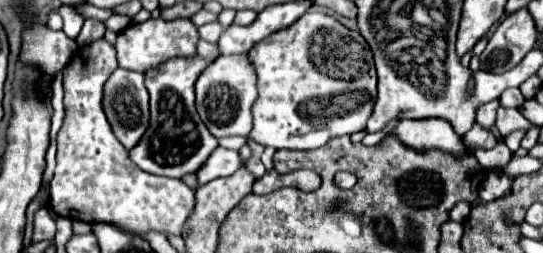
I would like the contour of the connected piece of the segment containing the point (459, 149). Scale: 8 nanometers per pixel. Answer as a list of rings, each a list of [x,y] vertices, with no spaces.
[[[422,118],[422,120],[402,120],[392,132],[400,142],[414,150],[438,146],[454,156],[461,156],[465,147],[460,137],[444,118]]]

